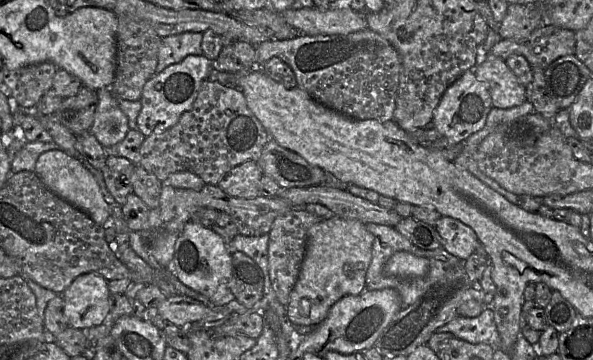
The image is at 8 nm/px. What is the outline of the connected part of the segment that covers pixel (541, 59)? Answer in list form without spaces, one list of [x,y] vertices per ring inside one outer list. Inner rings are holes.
[[[542,24],[523,39],[500,39],[488,54],[503,60],[510,55],[524,56],[532,67],[545,69],[556,59],[575,55],[575,32]]]

